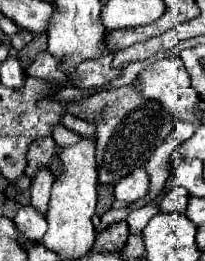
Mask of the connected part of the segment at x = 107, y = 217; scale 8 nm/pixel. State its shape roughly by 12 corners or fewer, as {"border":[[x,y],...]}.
{"border":[[131,207],[111,209],[101,216],[100,233],[113,223],[126,220]]}

